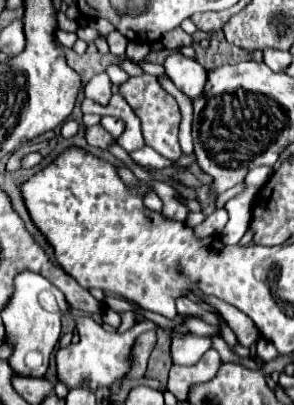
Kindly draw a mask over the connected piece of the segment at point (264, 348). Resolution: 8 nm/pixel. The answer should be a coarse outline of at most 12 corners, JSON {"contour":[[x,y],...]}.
{"contour":[[260,338],[258,356],[266,362],[278,356],[270,340]]}

